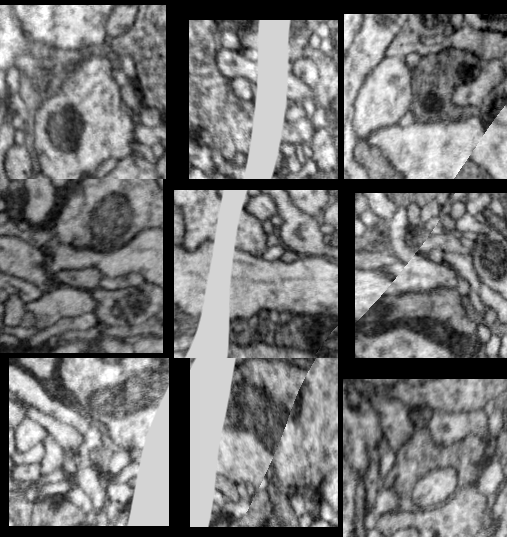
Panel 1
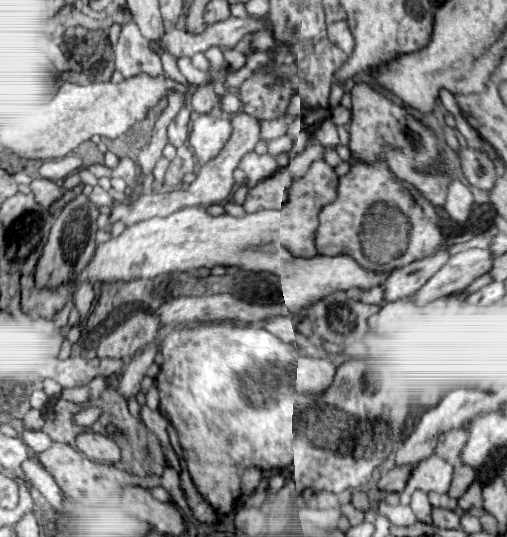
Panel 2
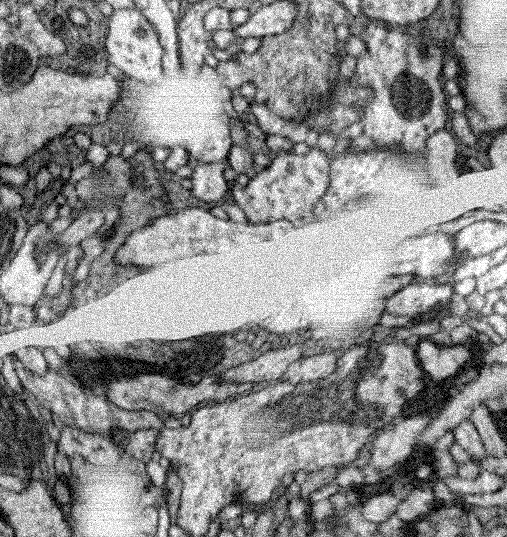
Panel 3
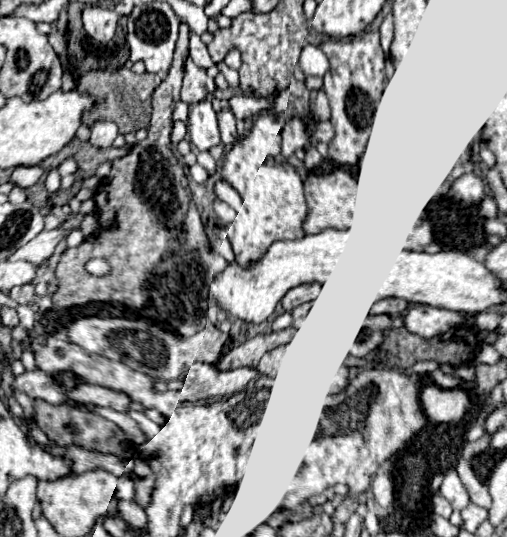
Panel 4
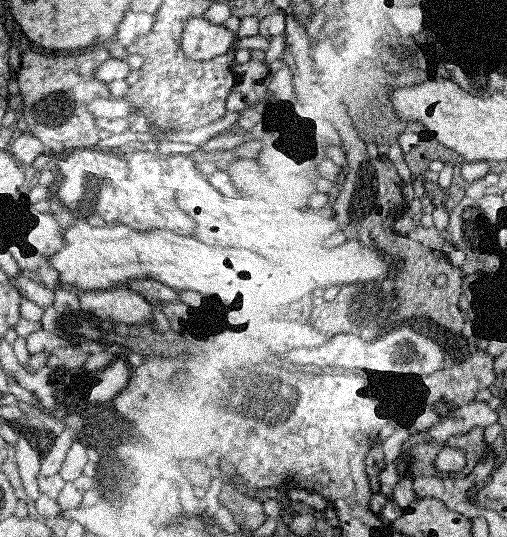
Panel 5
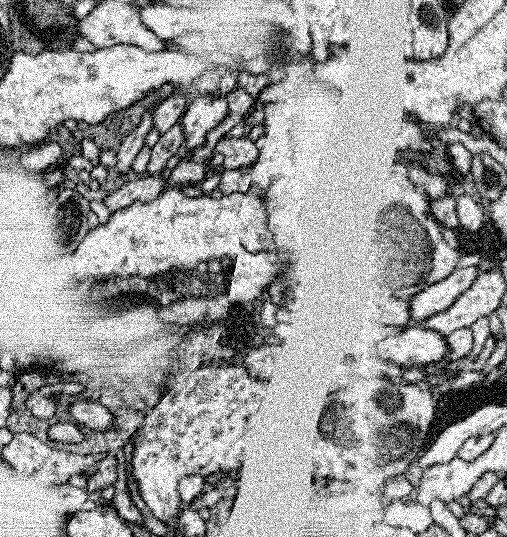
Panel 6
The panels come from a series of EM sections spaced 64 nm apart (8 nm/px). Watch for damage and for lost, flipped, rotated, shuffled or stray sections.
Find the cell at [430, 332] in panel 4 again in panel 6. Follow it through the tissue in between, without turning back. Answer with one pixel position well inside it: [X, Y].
[417, 346]

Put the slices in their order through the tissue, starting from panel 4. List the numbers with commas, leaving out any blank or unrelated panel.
4, 5, 3, 1, 2, 6

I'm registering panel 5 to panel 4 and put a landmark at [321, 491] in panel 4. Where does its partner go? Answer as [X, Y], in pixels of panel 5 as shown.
[228, 461]

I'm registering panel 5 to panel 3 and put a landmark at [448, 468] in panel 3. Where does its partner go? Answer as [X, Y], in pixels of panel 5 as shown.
[96, 486]

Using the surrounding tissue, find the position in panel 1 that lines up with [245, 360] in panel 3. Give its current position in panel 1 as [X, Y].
[277, 341]

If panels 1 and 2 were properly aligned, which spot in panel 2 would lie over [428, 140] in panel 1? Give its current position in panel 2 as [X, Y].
[104, 99]

